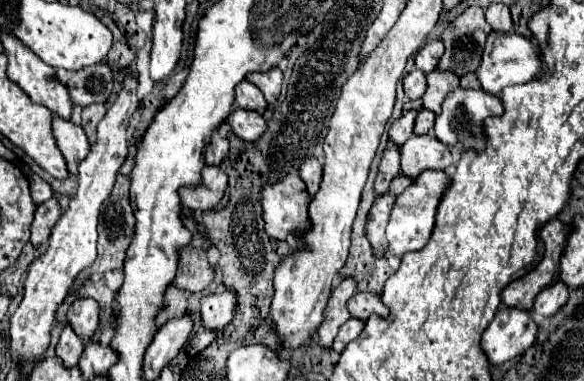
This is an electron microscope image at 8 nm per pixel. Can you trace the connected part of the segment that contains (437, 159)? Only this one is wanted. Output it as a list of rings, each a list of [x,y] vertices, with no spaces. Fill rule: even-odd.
[[[413,135],[401,147],[401,173],[415,179],[425,169],[445,169],[451,165],[451,151],[433,135]]]

